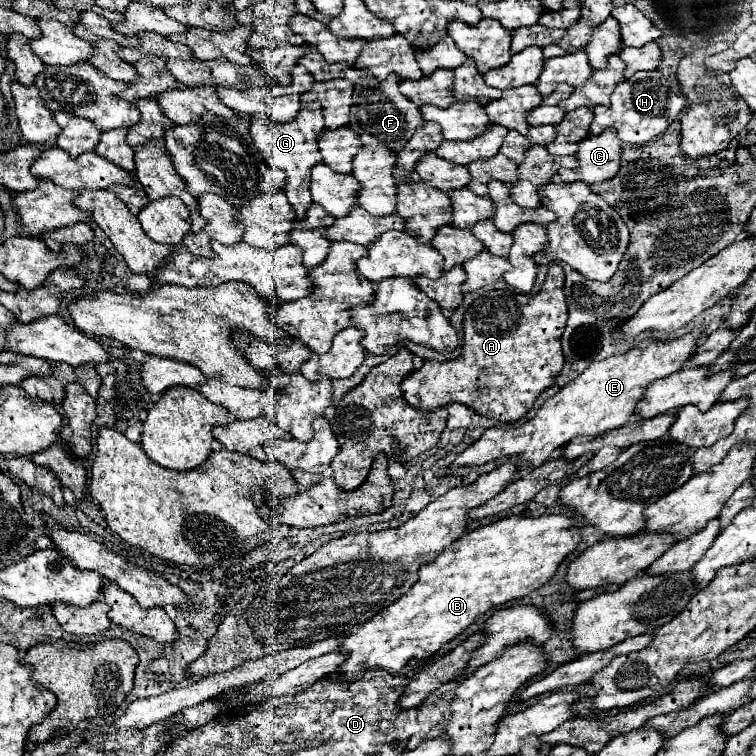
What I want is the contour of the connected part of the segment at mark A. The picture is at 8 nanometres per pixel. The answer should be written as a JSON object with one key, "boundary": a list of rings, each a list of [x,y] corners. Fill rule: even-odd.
{"boundary":[[[554,262],[550,264],[546,280],[536,296],[504,296],[504,290],[494,290],[476,298],[464,314],[464,344],[460,356],[456,360],[446,362],[428,360],[418,370],[412,370],[412,374],[408,374],[408,378],[404,378],[404,382],[400,384],[402,396],[408,404],[422,410],[432,410],[446,406],[450,402],[460,402],[464,406],[474,408],[474,412],[500,422],[518,420],[532,408],[538,394],[552,384],[554,374],[558,374],[564,366],[560,338],[566,320],[568,306],[564,296],[564,272]]]}

